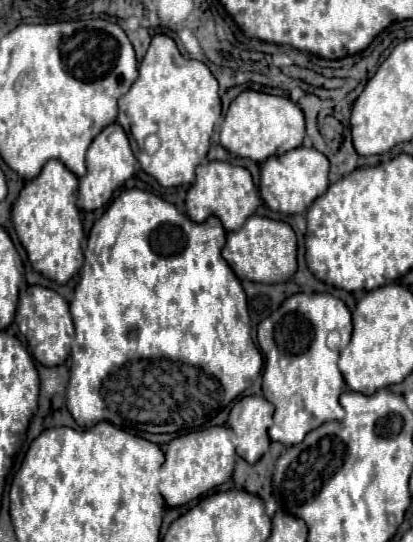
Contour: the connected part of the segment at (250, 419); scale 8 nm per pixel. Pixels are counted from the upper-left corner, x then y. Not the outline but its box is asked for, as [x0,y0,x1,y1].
[228,393,276,464]

